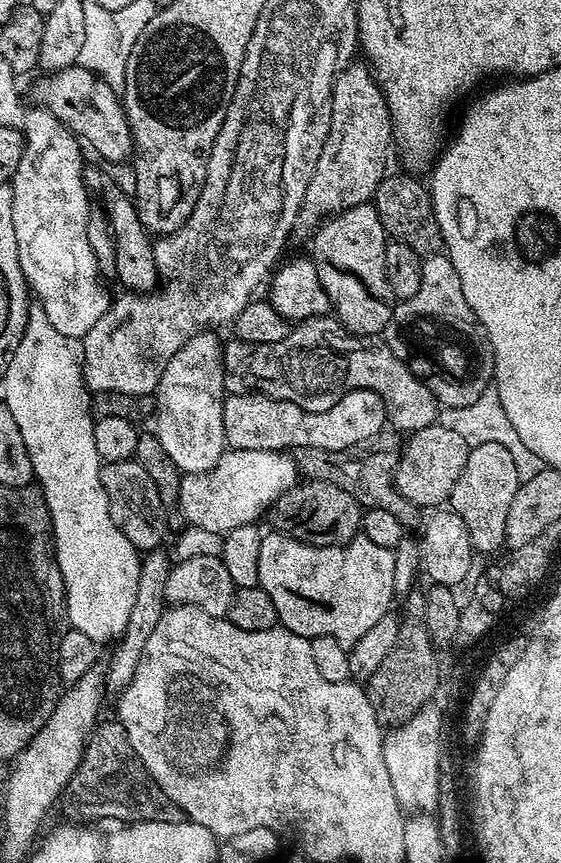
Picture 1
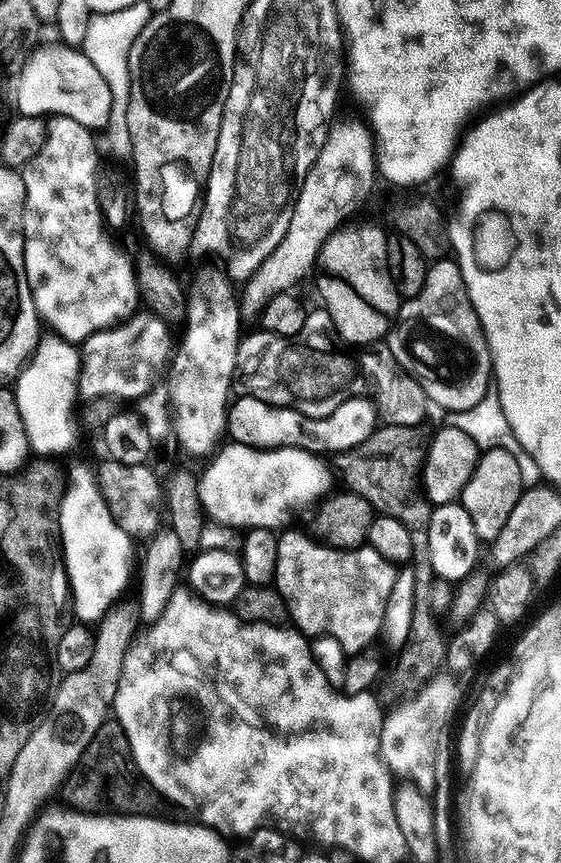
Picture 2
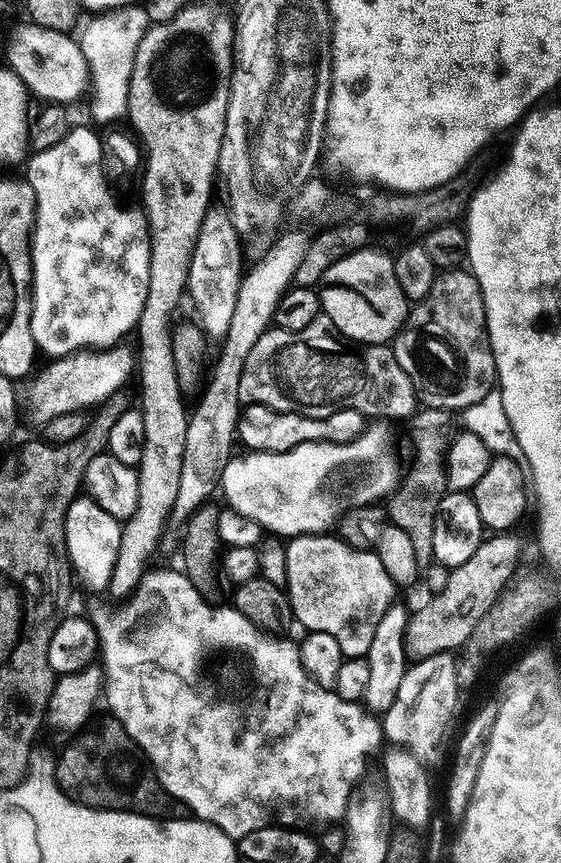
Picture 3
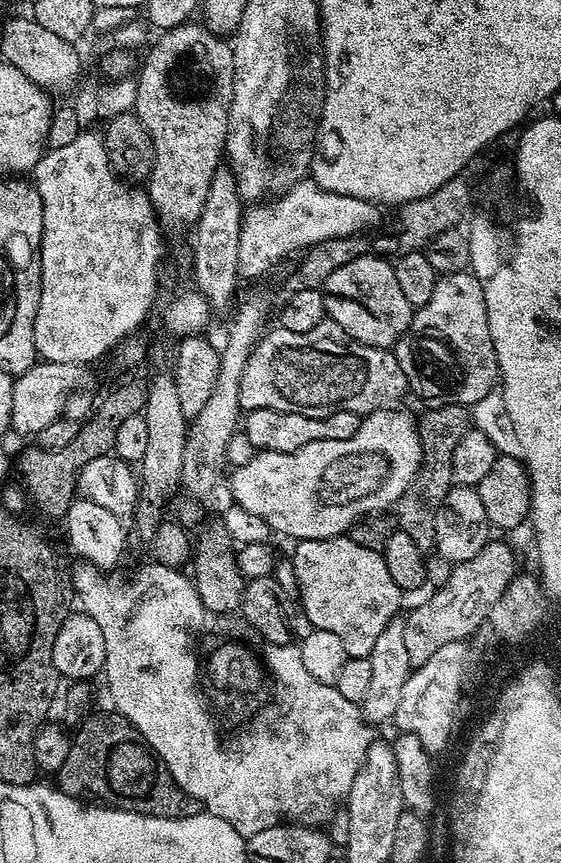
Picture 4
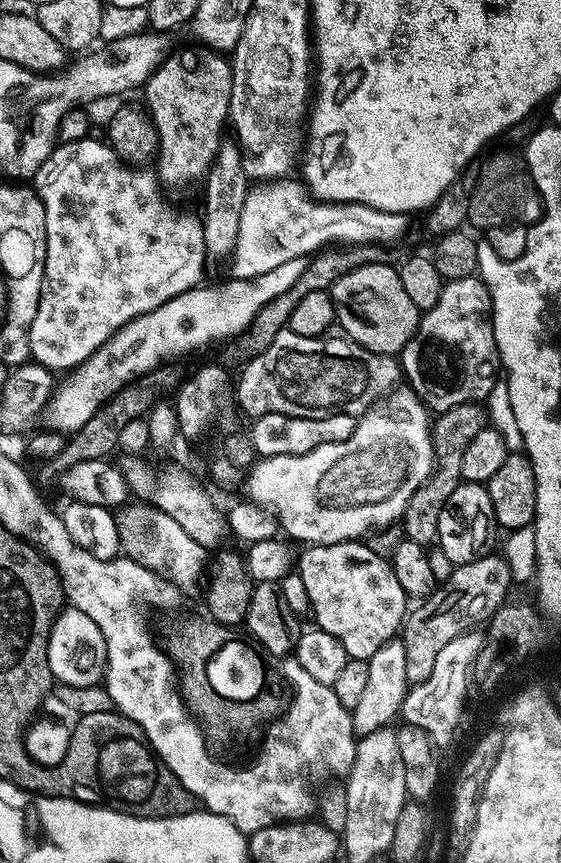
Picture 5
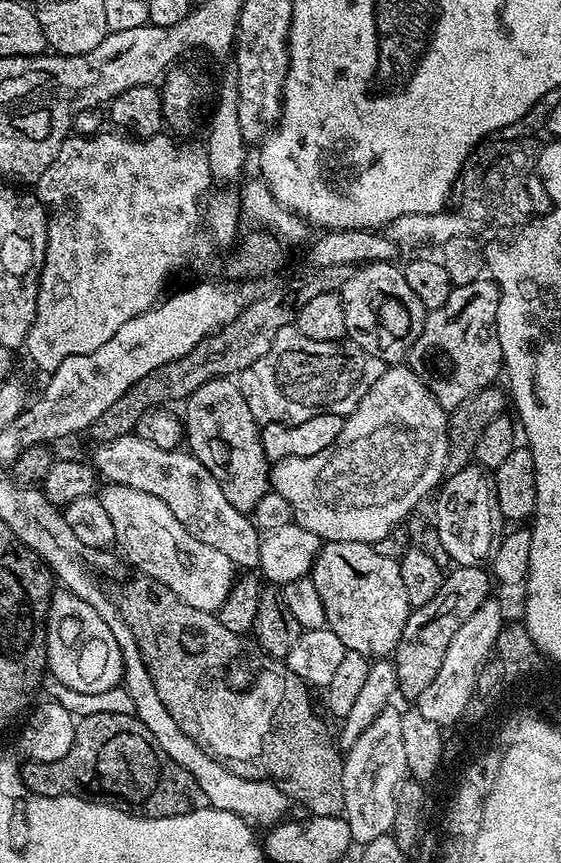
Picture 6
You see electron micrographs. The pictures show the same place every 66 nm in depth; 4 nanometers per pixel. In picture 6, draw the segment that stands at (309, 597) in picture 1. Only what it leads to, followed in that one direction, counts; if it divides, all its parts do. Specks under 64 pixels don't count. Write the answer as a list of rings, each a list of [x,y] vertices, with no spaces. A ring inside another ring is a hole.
[[[328,542],[312,563],[310,583],[322,597],[326,626],[342,638],[344,649],[369,658],[388,658],[395,653],[410,611],[397,561],[378,554],[371,544]]]

